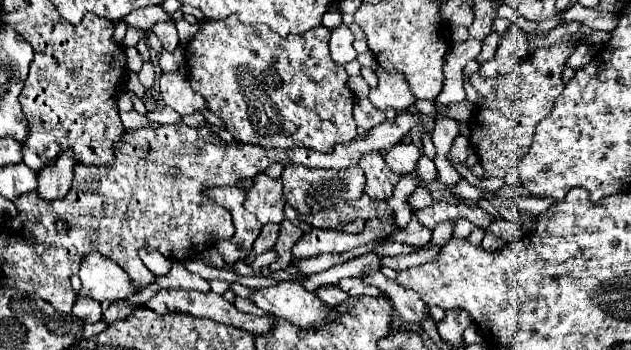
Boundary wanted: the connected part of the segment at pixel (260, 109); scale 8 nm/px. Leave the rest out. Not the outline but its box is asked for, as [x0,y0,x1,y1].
[187,18,357,152]

